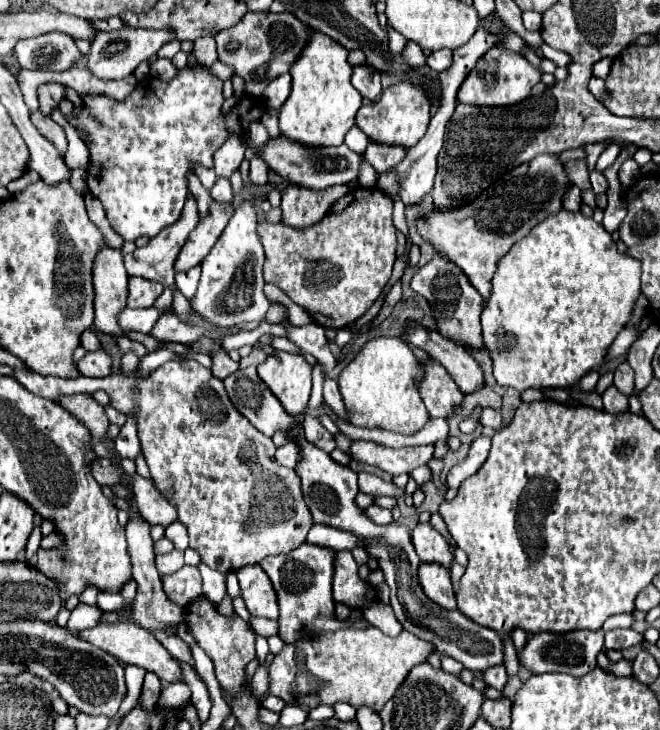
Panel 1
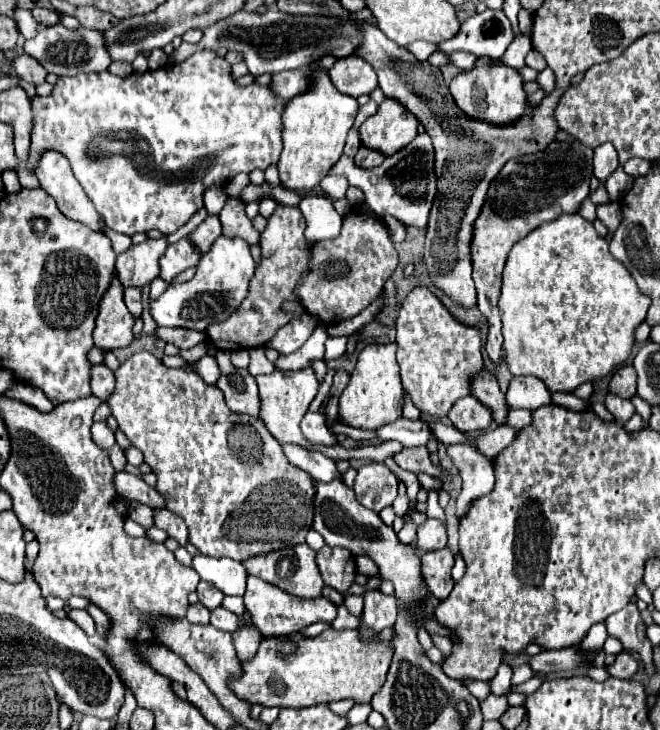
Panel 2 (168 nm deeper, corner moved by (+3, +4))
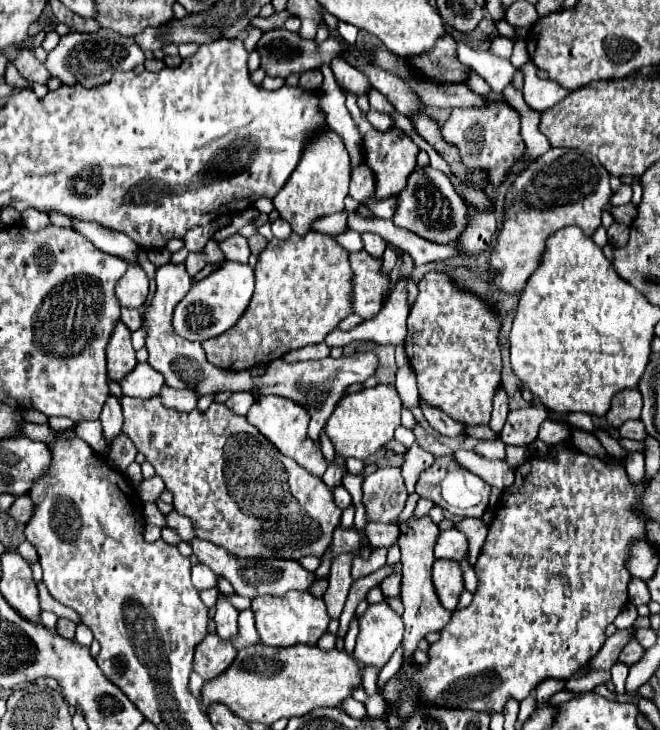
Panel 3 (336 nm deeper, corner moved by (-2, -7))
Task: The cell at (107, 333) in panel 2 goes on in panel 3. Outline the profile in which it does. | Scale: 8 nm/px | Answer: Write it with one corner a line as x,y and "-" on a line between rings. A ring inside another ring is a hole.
119,321
107,345
107,375
111,381
121,383
137,365
135,349
131,345
131,331

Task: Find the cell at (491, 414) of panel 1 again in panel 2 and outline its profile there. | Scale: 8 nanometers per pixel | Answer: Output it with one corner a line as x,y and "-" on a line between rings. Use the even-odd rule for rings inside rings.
510,410
506,416
506,426
524,428
530,424
530,410

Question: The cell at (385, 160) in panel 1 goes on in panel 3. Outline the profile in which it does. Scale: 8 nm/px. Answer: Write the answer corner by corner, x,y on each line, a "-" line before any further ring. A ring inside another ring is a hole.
365,163
357,167
357,171
351,171
351,187
349,187
349,197
355,199
357,203
365,203
373,195
373,173

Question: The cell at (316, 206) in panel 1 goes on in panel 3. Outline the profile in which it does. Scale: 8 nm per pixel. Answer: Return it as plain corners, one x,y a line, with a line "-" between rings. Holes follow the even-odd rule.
309,231
309,235
305,237
291,233
291,237
285,241
273,239
267,243
267,247
257,257
255,293
245,315
237,321
237,327
231,327
229,331
225,331
225,335
201,343
209,363
233,371
243,371
261,363
269,363
273,359
283,357
287,351
321,343
331,331
337,329
337,325
347,315
353,313
353,271
349,265
349,253
335,239
319,237
321,235
317,235
315,231

